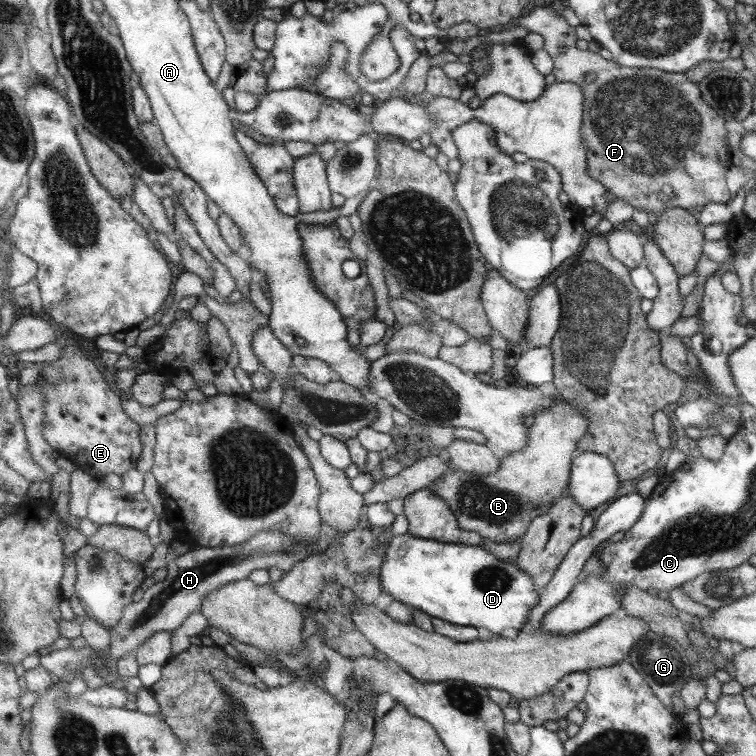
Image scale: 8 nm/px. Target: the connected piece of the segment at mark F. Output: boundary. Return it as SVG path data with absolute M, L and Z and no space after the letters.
M529 6L518 22L519 26L542 35L542 50L552 60L555 81L575 84L584 92L581 137L587 153L588 176L603 185L615 199L623 200L646 214L654 214L655 219L659 219L665 209L673 207L685 209L696 217L706 204L729 200L725 172L731 166L731 159L723 146L723 118L700 96L698 84L689 82L682 73L665 73L653 68L624 68L587 49L579 50L573 24L551 7Z

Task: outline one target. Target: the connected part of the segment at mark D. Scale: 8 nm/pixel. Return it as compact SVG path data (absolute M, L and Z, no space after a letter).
M409 534L393 536L386 544L384 561L379 572L379 584L383 592L409 608L420 610L431 618L449 621L464 627L485 628L499 636L503 630L519 630L525 626L528 615L540 599L533 588L533 580L516 565L492 556L481 546L449 544Z

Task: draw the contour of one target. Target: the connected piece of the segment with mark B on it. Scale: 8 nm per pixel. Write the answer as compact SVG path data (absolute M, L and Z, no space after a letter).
M555 394L555 400L547 408L538 410L533 418L533 424L528 427L527 446L517 453L503 457L500 467L493 474L481 476L450 467L448 472L427 486L445 501L456 517L459 528L476 533L483 541L509 543L520 539L528 531L533 519L547 513L557 500L567 494L565 490L567 482L570 482L569 466L573 465L571 454L575 450L575 444L587 434L588 420L579 409L572 407L559 394Z

